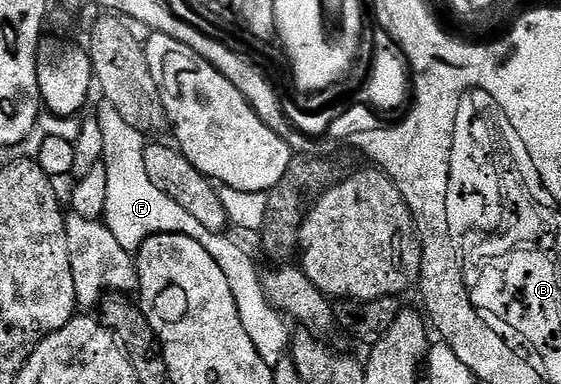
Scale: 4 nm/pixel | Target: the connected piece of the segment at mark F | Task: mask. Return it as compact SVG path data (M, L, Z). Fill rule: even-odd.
M104 107L104 110L98 114L98 120L102 127L102 147L104 148L102 163L106 167L106 211L102 220L114 235L114 239L118 239L118 243L122 243L124 250L130 254L135 254L136 250L142 247L142 243L156 233L181 233L194 239L194 243L202 243L202 247L206 247L206 251L210 251L210 259L214 259L214 263L218 263L218 267L222 267L222 275L226 275L226 283L230 283L234 303L238 303L238 319L242 319L242 327L246 327L246 335L250 335L250 343L254 343L254 351L258 351L258 355L262 355L262 363L275 367L277 363L285 360L290 349L289 322L284 314L273 308L266 299L261 272L256 271L256 265L252 262L251 255L238 242L231 241L228 235L206 231L206 227L202 227L202 223L198 223L198 219L194 219L194 215L190 215L182 207L178 207L178 203L174 203L174 199L170 199L170 195L158 191L158 187L154 187L154 183L150 183L150 175L146 175L146 159L144 158L145 134L130 127L130 123L126 123L126 119L122 119L122 115L118 115L118 111L114 111L111 107Z

